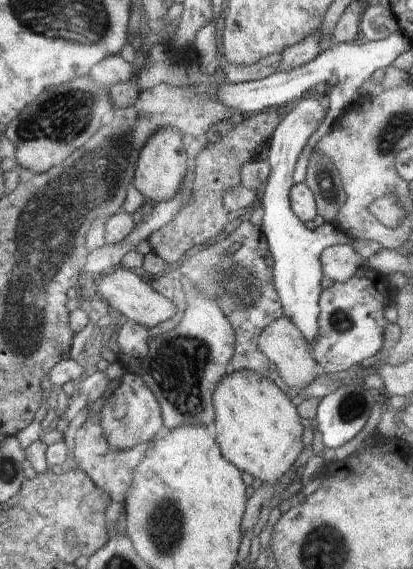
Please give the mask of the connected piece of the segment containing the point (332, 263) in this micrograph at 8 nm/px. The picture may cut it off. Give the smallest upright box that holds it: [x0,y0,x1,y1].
[320,244,364,282]

